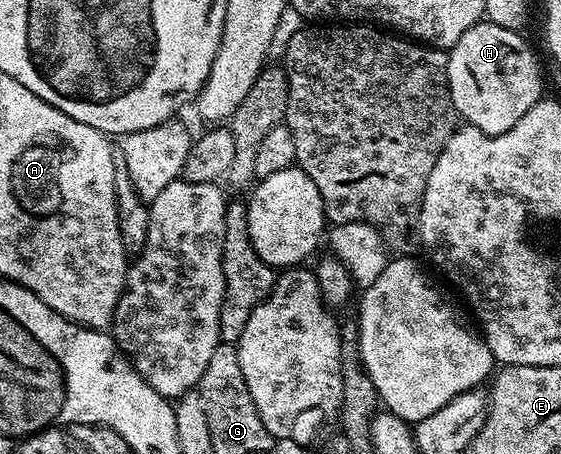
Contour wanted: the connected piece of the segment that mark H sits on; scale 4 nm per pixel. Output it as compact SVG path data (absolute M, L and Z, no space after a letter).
M481 22L470 26L448 52L448 85L457 113L471 127L486 134L502 134L542 99L540 64L525 37L497 24Z

